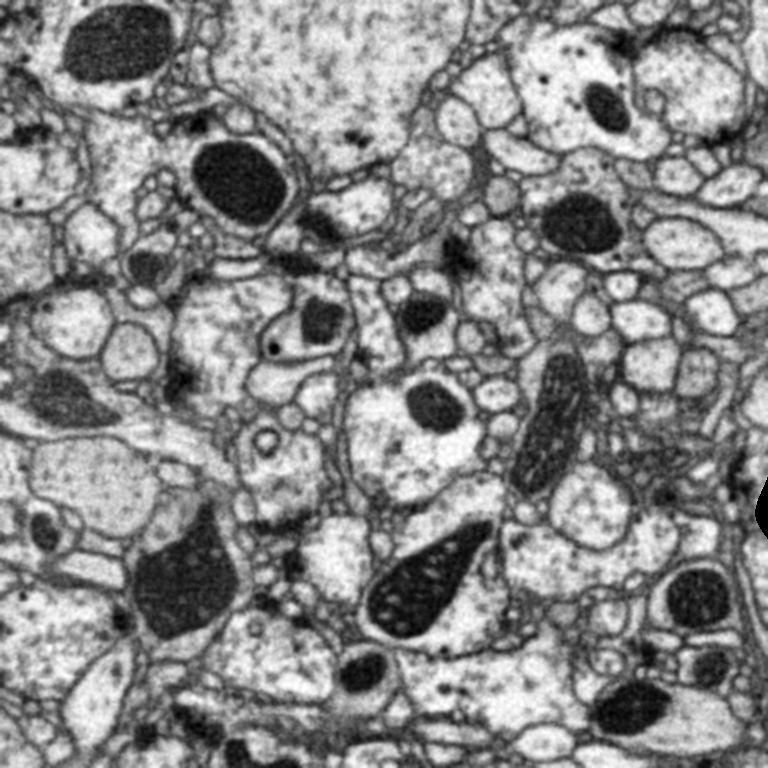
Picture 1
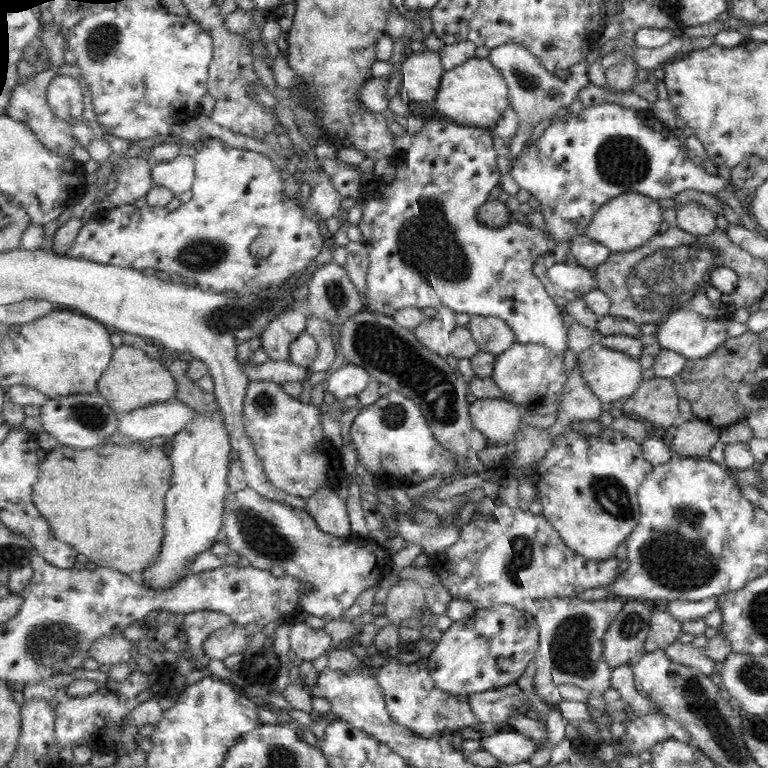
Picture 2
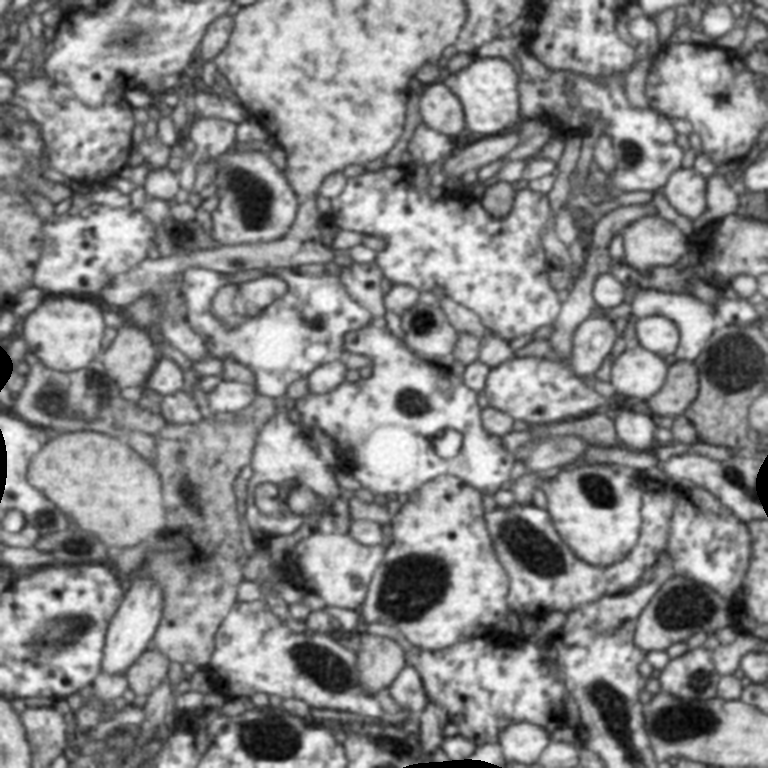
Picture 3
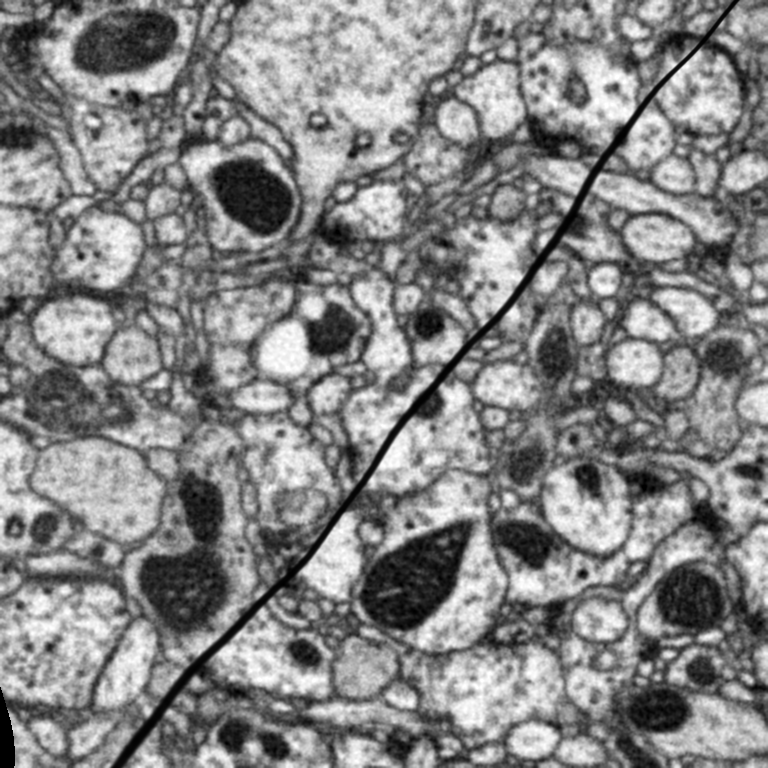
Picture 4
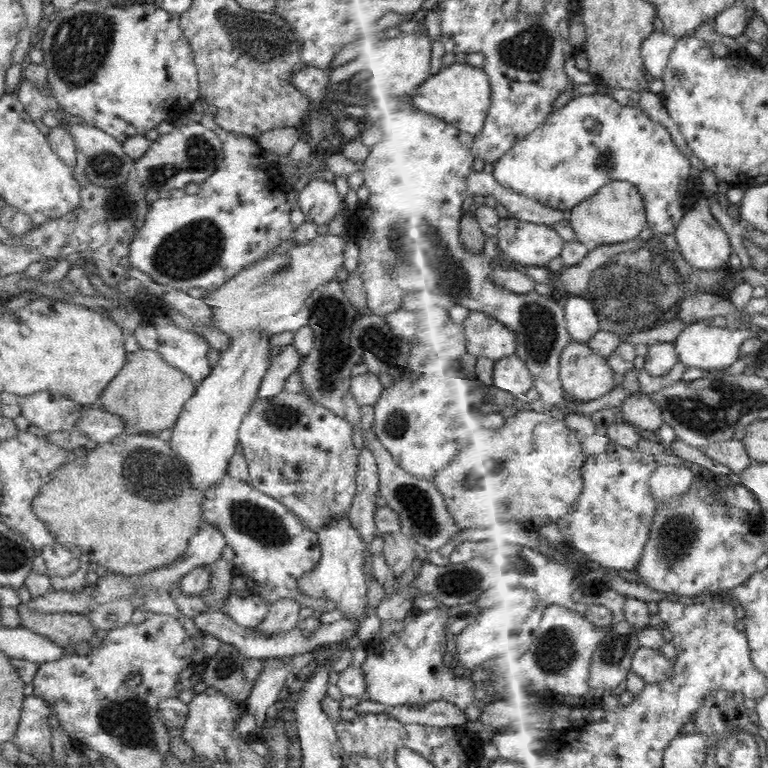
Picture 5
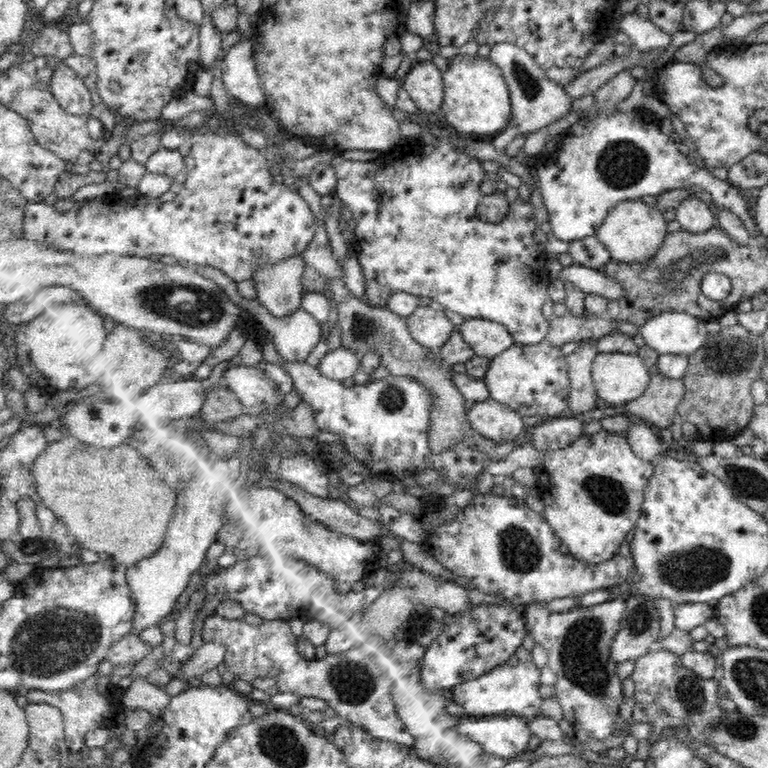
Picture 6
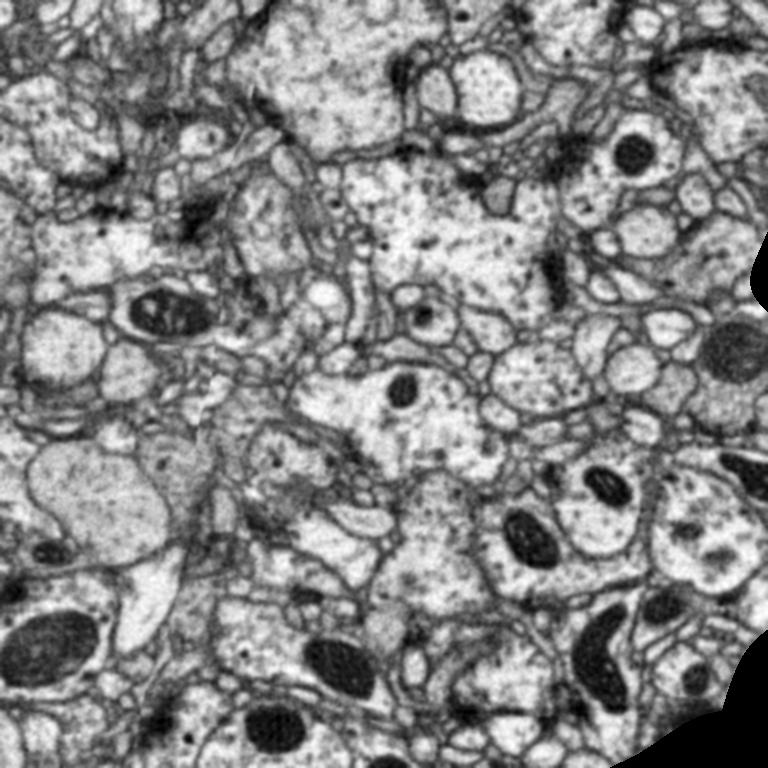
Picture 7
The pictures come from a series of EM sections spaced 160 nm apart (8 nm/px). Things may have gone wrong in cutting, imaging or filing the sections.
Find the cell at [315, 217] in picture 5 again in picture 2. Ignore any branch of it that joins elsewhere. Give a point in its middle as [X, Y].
[326, 198]

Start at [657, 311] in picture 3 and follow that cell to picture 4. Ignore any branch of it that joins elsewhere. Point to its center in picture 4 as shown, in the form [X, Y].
[692, 313]

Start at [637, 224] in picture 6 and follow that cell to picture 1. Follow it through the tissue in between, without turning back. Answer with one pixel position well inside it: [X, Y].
[679, 244]

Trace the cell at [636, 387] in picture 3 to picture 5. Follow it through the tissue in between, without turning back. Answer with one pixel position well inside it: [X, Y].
[585, 375]

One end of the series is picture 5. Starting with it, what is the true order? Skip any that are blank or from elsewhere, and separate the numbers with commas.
5, 2, 6, 7, 3, 4, 1

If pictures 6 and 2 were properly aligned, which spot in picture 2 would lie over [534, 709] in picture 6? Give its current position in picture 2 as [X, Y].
[540, 721]

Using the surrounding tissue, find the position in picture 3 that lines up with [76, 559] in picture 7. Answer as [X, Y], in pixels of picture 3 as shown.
[78, 550]

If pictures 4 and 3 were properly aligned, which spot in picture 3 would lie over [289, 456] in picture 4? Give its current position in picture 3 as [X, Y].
[283, 451]

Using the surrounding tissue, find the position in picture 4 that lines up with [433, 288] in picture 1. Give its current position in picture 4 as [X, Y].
[440, 294]

